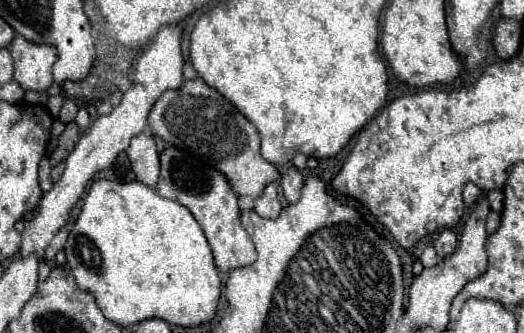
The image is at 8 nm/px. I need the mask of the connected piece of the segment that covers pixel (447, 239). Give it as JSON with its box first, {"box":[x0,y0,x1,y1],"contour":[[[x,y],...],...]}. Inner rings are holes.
{"box":[433,229,457,259],"contour":[[[443,229],[443,231],[439,233],[439,237],[435,239],[433,247],[435,247],[439,259],[443,259],[443,257],[451,255],[451,253],[457,249],[457,235],[455,235],[451,229]]]}

